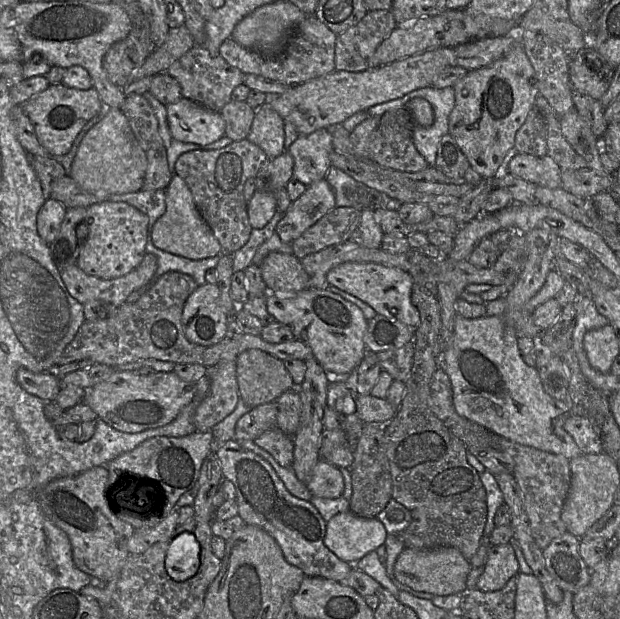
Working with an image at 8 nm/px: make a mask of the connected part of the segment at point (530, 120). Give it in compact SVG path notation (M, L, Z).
M533 108L518 130L514 151L538 157L547 155L547 124L541 113Z

